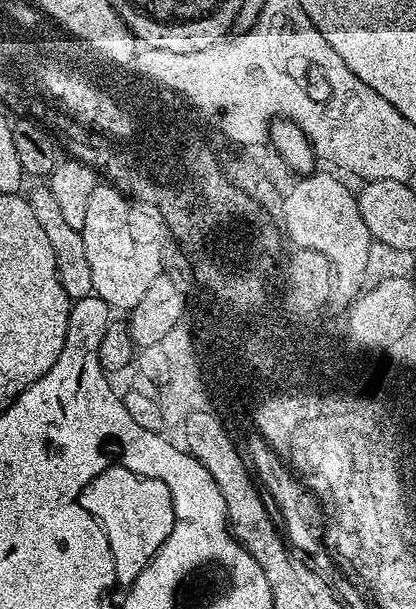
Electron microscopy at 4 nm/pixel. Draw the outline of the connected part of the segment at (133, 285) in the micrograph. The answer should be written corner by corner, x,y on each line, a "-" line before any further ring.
100,183
92,191
80,232
88,267
92,267
92,287
96,296
107,301
111,310
133,311
163,276
164,255
160,249
168,237
165,228
162,224
155,226
152,215
136,200
126,198
120,190
106,183

